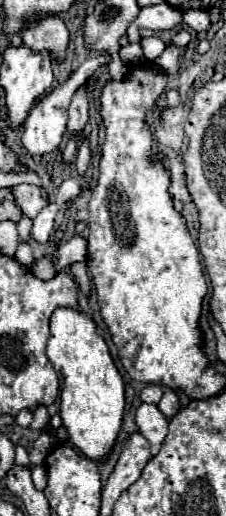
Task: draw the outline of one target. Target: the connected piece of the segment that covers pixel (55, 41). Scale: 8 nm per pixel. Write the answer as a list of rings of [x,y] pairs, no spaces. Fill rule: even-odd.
[[[46,16],[34,28],[24,30],[22,40],[30,50],[50,50],[52,60],[64,62],[70,36],[58,16]]]

